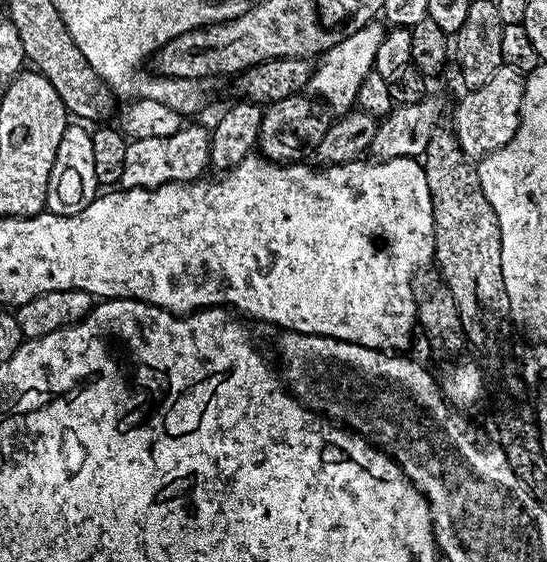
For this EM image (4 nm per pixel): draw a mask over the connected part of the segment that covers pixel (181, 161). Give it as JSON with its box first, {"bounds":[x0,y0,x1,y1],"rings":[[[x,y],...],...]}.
{"bounds":[120,125,211,190],"rings":[[[181,125],[174,136],[137,138],[126,148],[126,168],[122,168],[120,186],[126,190],[153,190],[171,182],[195,182],[209,169],[211,144],[209,131],[200,126]]]}

